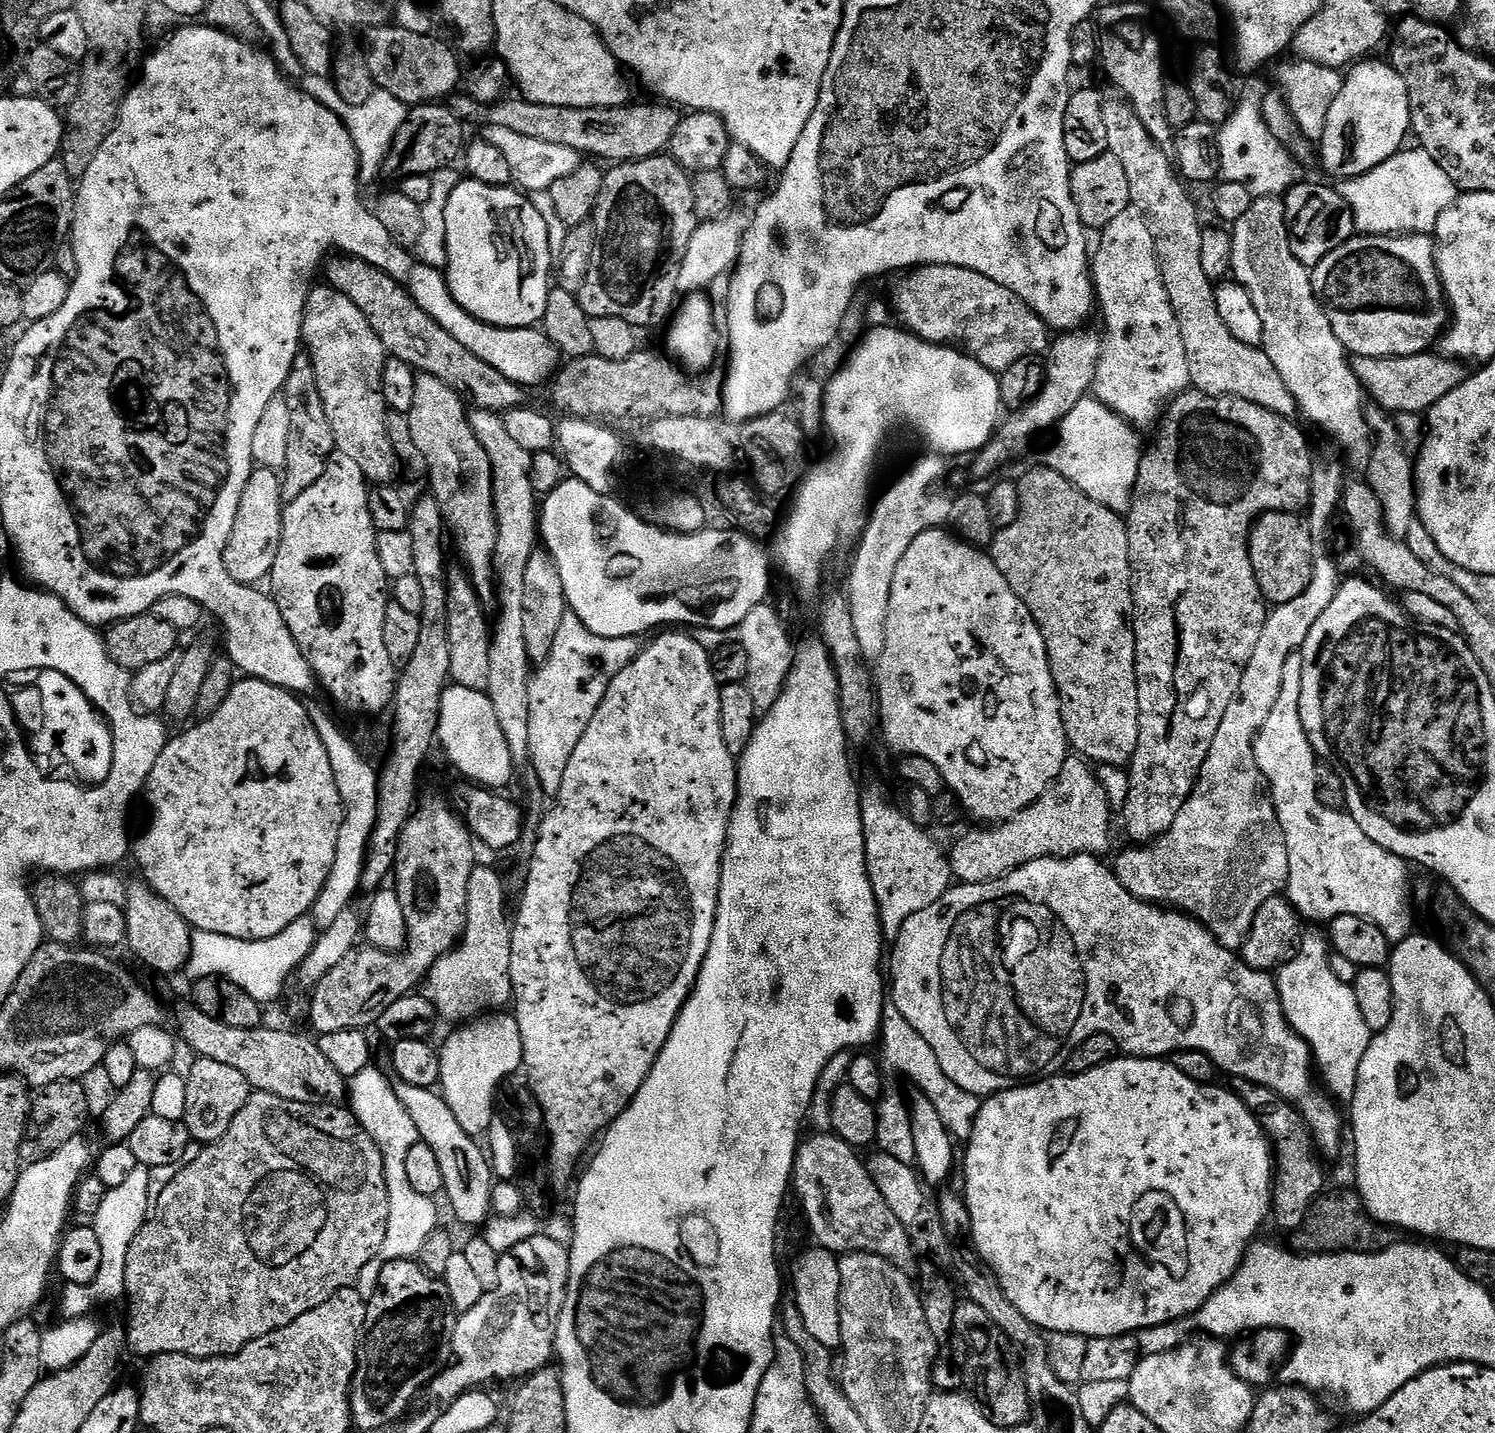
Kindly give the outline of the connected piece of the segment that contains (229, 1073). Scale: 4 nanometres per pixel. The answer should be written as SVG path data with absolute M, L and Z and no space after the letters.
M197 1059L195 1063L196 1065L189 1072L186 1072L188 1089L186 1090L186 1114L183 1123L188 1125L188 1134L193 1141L201 1140L201 1145L207 1146L215 1144L227 1134L236 1115L246 1106L248 1096L242 1074L238 1074L238 1070L234 1070L234 1066L226 1066L223 1062L202 1059Z

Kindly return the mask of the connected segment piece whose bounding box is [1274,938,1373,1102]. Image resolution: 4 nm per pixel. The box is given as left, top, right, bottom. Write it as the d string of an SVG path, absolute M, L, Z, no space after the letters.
M1327 939L1312 940L1300 953L1298 952L1287 962L1281 963L1274 976L1276 989L1280 991L1284 1018L1288 1021L1288 1027L1292 1028L1308 1043L1315 1067L1318 1069L1319 1079L1320 1076L1324 1079L1325 1086L1329 1088L1327 1091L1333 1097L1336 1095L1337 1098L1335 1097L1335 1099L1337 1101L1351 1101L1358 1082L1358 1068L1362 1066L1362 1058L1366 1054L1373 1033L1370 1031L1368 1023L1364 1020L1362 1010L1358 1006L1355 987L1349 981L1347 984L1346 981L1340 980L1339 974L1328 965L1330 945Z

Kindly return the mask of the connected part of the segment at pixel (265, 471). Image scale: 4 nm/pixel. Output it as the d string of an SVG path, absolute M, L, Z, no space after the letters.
M260 466L253 471L242 494L238 518L224 551L226 568L240 584L255 586L263 576L265 579L271 573L274 566L274 558L280 545L280 531L284 525L280 482L277 469Z

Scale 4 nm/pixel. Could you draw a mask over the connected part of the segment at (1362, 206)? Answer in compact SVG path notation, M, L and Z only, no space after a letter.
M1401 150L1366 174L1343 181L1338 191L1350 206L1356 232L1366 236L1428 234L1440 215L1452 205L1454 185L1450 174L1429 152Z

